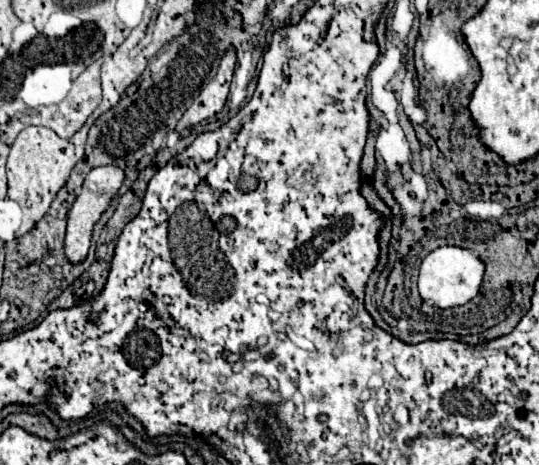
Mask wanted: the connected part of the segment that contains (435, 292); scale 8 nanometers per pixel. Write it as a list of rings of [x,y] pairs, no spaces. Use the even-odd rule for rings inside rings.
[[[444,245],[434,249],[426,255],[426,259],[420,265],[418,275],[418,291],[422,299],[434,299],[438,307],[458,307],[466,305],[480,289],[484,277],[484,261],[470,249],[458,247],[458,245]]]

